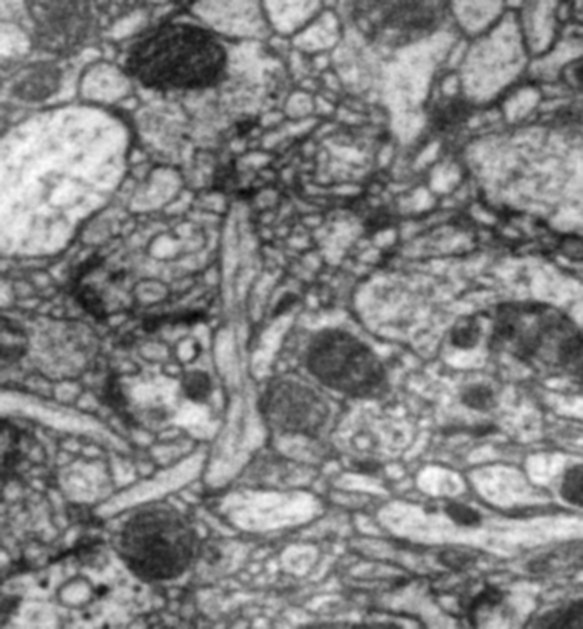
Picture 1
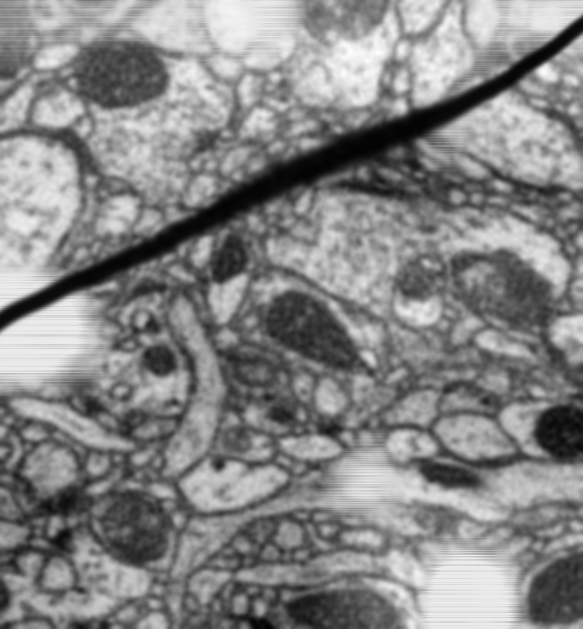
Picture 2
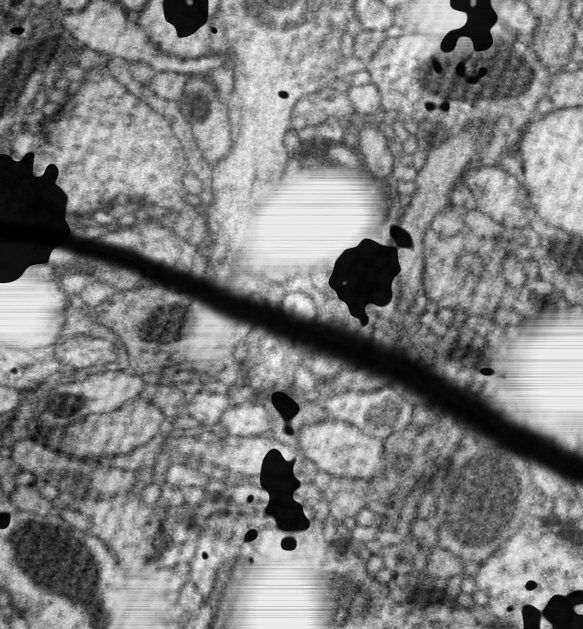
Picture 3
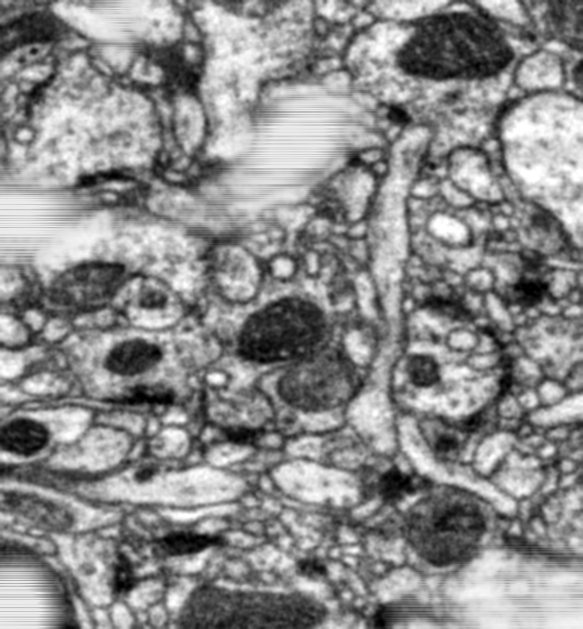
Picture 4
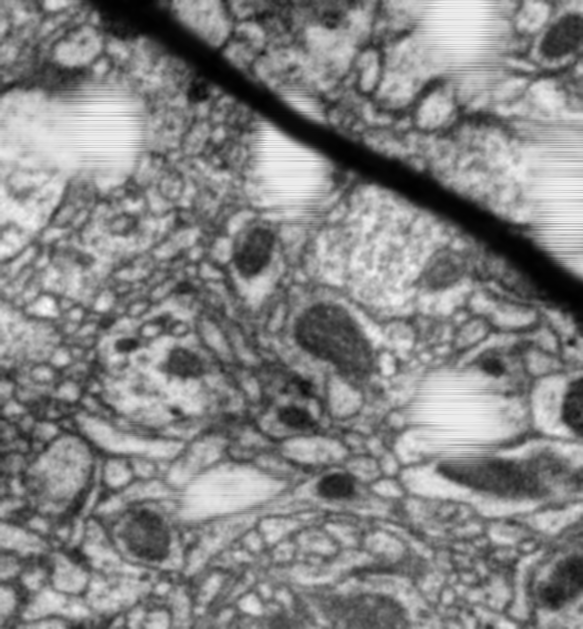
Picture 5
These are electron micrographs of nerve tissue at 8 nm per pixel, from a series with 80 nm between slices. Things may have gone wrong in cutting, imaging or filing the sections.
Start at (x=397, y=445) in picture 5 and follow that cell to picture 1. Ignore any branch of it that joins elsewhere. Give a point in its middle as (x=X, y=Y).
(x=436, y=481)

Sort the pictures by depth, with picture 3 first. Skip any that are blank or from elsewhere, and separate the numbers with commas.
3, 4, 1, 2, 5

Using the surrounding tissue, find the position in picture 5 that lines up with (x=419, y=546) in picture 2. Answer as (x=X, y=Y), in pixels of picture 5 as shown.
(x=427, y=540)

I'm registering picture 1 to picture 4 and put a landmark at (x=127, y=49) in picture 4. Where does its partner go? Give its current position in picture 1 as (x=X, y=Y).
(x=515, y=89)

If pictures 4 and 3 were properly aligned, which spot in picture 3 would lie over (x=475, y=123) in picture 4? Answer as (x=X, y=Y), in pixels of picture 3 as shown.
(x=502, y=148)

